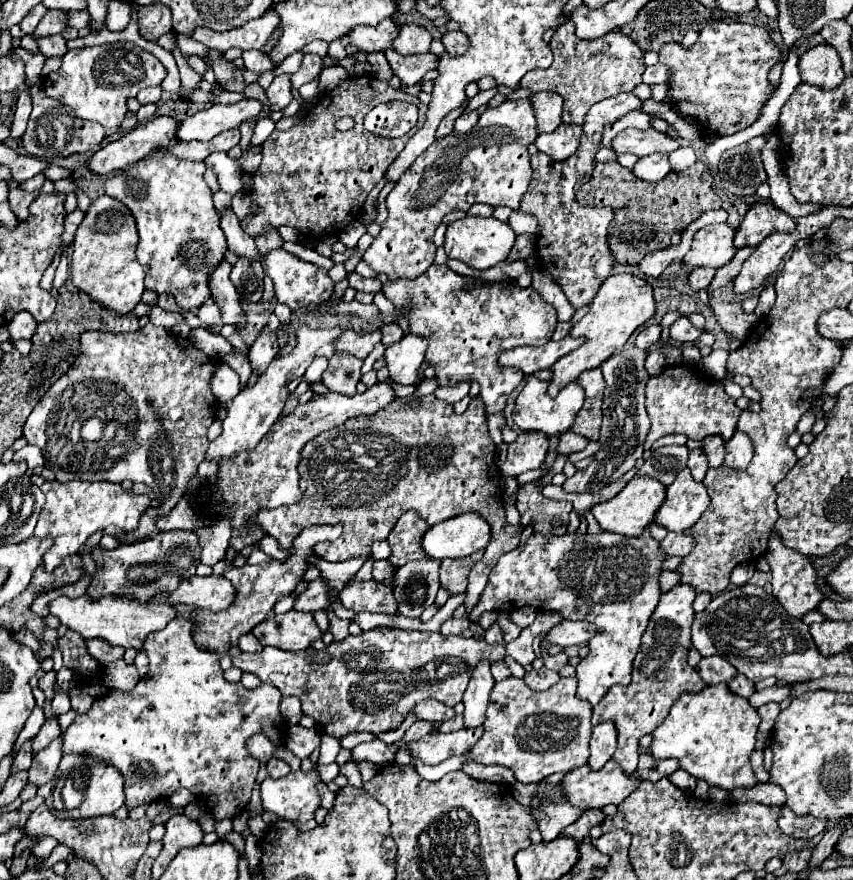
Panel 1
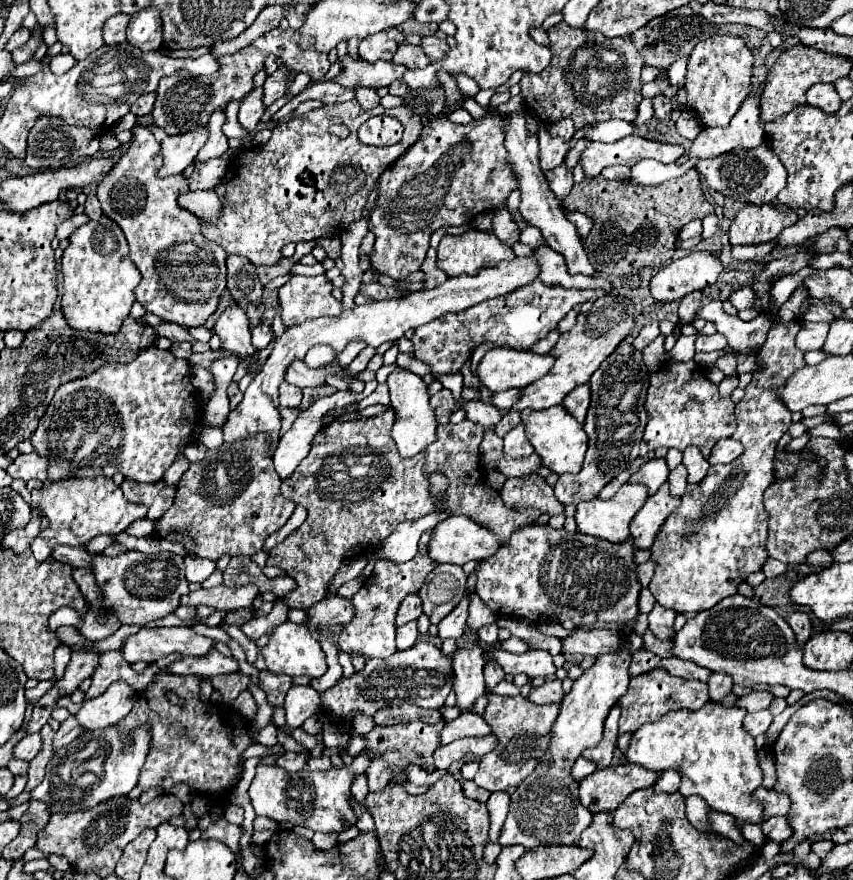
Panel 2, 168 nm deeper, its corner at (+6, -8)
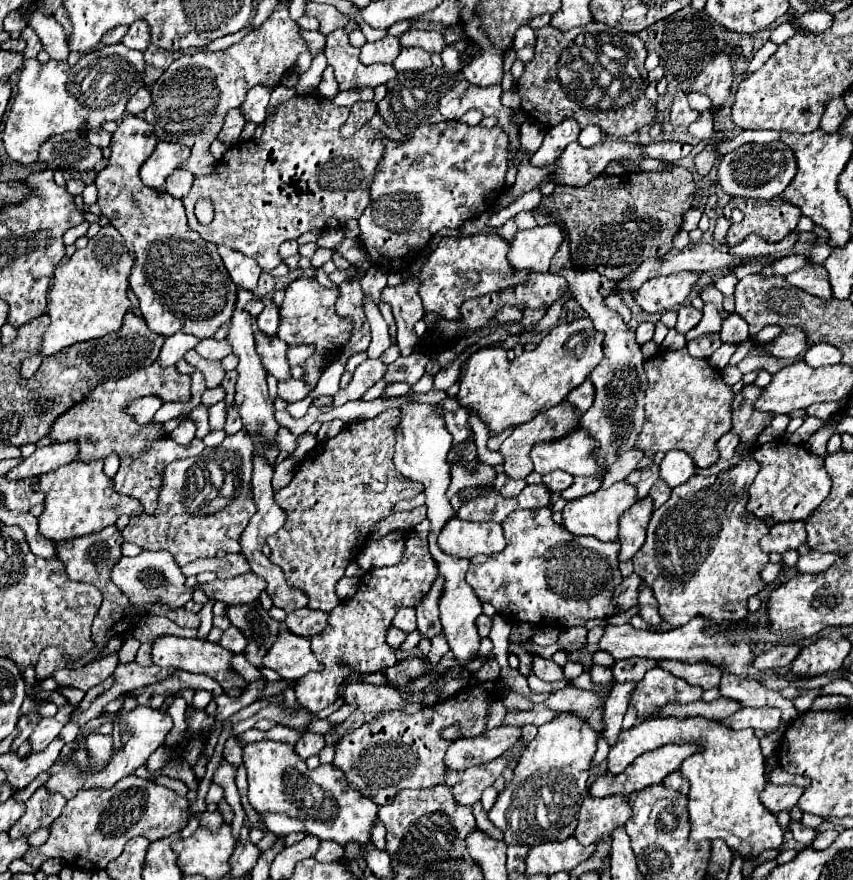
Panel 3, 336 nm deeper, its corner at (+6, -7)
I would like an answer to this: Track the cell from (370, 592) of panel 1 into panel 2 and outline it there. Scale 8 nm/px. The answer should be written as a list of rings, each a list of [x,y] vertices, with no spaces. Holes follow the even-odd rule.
[[[329,595],[325,601],[319,601],[317,605],[311,605],[307,609],[307,625],[311,625],[313,629],[345,625],[349,617],[353,617],[351,601],[337,595]]]

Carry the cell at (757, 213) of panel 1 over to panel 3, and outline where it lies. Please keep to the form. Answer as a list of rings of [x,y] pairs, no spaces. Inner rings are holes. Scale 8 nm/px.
[[[731,198],[723,210],[727,220],[731,220],[733,208],[739,208],[745,216],[741,222],[731,222],[731,228],[727,232],[729,246],[743,242],[749,234],[757,234],[767,242],[779,242],[797,226],[801,216],[801,210],[793,208],[783,198],[773,200]]]

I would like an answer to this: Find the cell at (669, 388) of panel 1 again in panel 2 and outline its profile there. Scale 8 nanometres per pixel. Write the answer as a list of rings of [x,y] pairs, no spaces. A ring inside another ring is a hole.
[[[665,361],[657,371],[653,371],[645,409],[649,421],[641,441],[641,455],[655,451],[657,447],[675,447],[683,451],[689,445],[695,445],[705,457],[709,457],[713,445],[719,439],[731,437],[735,429],[735,403],[731,397],[719,395],[719,387],[707,379],[705,369],[695,361]]]

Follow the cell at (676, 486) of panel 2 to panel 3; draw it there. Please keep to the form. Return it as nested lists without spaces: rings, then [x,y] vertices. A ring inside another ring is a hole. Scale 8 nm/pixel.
[[[657,480],[657,482],[653,484],[653,488],[651,488],[651,492],[649,492],[649,494],[653,496],[655,504],[657,504],[657,506],[661,506],[661,504],[665,504],[665,502],[669,500],[671,488],[669,488],[667,484],[663,484],[663,480]]]

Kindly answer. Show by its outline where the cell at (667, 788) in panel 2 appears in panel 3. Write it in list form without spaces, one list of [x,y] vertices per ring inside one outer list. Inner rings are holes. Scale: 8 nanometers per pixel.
[[[671,772],[665,780],[663,780],[663,786],[669,788],[669,790],[677,790],[681,794],[687,794],[689,790],[689,782],[679,774],[679,772]]]

